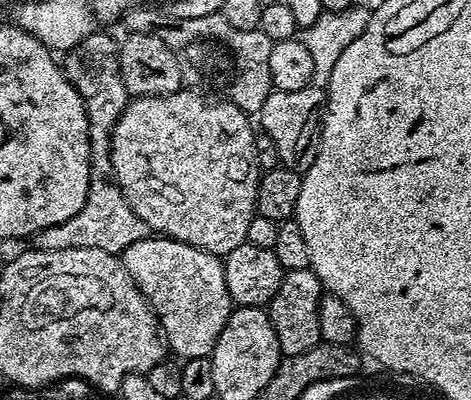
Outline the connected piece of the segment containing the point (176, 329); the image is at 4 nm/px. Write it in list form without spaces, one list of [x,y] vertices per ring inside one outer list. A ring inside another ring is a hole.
[[[171,237],[134,241],[134,245],[122,252],[122,258],[124,268],[134,277],[141,280],[168,279],[168,288],[158,306],[158,322],[171,354],[181,360],[211,356],[216,339],[234,310],[226,289],[223,262],[201,247]]]

